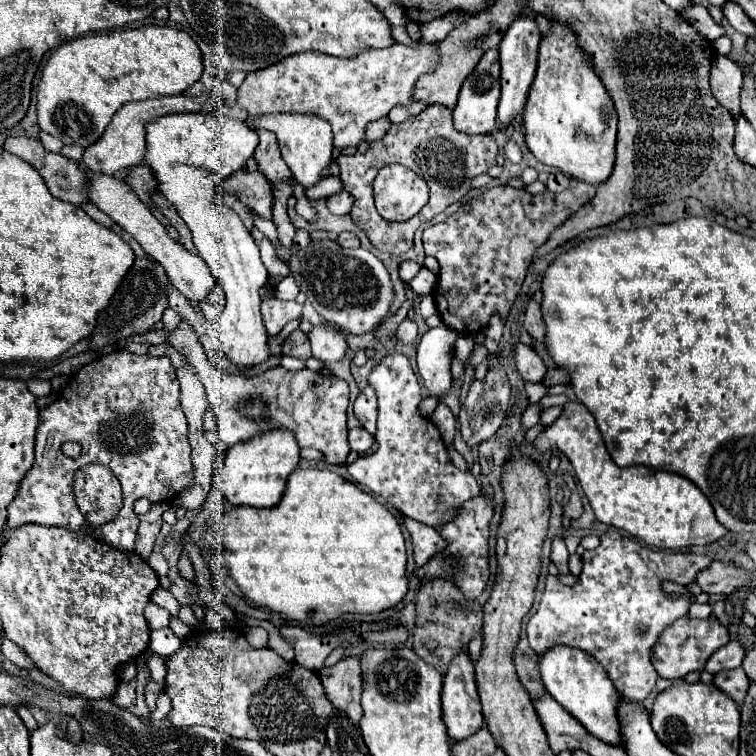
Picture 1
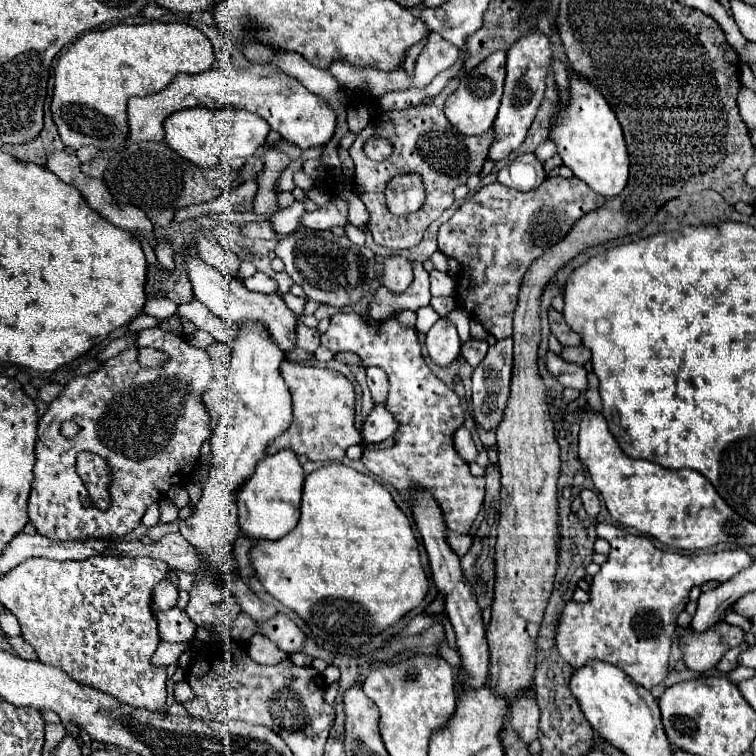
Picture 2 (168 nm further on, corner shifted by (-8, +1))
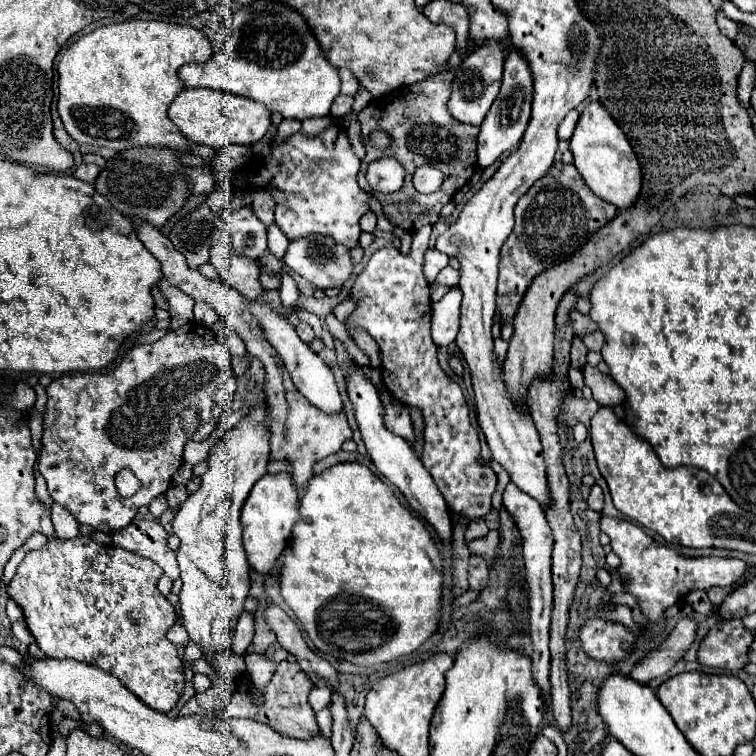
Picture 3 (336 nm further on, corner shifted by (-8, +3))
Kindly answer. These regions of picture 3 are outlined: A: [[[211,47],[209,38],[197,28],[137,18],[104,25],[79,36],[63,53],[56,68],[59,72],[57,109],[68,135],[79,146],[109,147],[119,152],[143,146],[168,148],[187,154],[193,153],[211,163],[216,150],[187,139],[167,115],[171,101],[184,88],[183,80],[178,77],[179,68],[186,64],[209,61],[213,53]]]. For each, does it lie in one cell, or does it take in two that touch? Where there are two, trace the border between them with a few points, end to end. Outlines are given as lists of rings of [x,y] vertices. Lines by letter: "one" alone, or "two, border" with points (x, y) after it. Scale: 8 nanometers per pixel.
A: one

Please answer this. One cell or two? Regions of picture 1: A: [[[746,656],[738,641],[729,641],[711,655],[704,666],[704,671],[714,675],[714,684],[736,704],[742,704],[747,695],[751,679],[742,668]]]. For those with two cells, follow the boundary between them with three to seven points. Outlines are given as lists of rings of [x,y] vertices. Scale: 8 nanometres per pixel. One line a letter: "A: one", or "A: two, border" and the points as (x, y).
A: two, border (741, 667), (723, 669), (713, 674)

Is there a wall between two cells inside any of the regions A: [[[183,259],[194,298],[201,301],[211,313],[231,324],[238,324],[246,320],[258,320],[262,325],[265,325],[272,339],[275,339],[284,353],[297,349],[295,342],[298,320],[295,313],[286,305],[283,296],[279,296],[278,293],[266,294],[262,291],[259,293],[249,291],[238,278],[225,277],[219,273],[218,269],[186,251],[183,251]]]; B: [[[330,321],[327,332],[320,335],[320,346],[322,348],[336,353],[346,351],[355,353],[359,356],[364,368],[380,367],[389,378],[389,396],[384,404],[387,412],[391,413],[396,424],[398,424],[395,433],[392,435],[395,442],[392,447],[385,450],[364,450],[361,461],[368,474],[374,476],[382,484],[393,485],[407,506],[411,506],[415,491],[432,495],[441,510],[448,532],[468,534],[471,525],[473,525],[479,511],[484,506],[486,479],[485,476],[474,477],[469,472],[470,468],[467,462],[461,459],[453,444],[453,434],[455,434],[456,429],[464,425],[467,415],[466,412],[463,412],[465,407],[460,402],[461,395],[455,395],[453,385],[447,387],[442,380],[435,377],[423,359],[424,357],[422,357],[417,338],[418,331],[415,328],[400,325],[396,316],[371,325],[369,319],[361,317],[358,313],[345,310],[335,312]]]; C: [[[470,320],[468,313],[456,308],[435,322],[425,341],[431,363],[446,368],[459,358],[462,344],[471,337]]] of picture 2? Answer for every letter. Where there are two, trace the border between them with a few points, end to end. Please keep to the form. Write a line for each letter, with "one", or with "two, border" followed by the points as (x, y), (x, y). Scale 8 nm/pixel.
A: one
B: one
C: two, border (444, 318), (455, 326), (456, 333), (462, 343)

